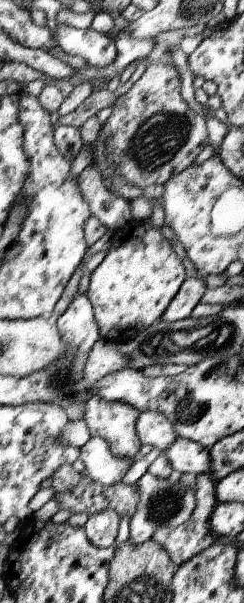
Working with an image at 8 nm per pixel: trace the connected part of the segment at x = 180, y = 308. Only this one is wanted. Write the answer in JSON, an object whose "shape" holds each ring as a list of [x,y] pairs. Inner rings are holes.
{"shape":[[[187,278],[159,321],[172,323],[191,317],[193,309],[201,302],[206,291],[206,283],[202,279]]]}

